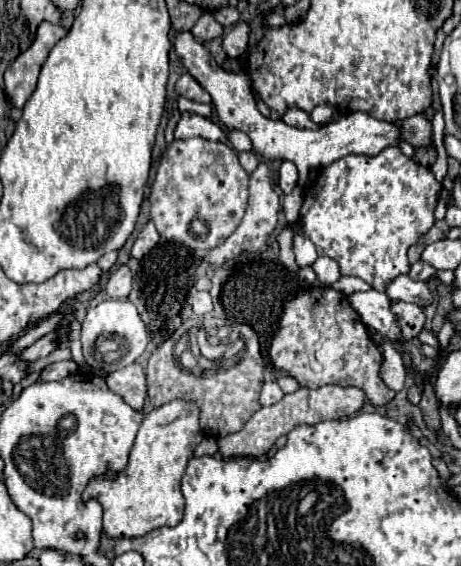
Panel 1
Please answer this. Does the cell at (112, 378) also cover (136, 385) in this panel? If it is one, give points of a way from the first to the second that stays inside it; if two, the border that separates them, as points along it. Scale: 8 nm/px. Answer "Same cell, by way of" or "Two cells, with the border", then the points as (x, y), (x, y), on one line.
Same cell, by way of (124, 378)

